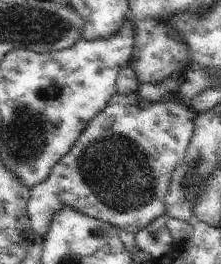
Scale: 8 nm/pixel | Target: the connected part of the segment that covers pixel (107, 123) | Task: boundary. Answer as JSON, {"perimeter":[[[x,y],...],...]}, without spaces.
{"perimeter":[[[135,90],[128,94],[116,93],[105,109],[87,124],[73,147],[55,164],[48,178],[30,191],[28,216],[37,237],[44,239],[51,220],[66,206],[133,235],[165,214],[165,198],[172,184],[172,175],[185,157],[197,116],[193,107],[177,99],[152,102],[143,99]]]}

